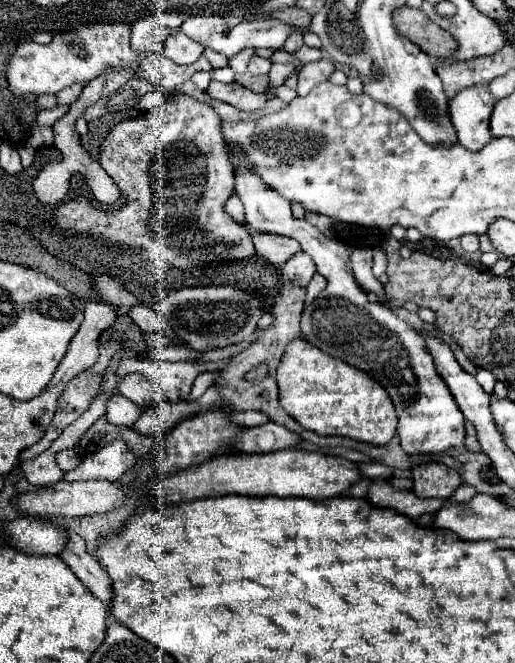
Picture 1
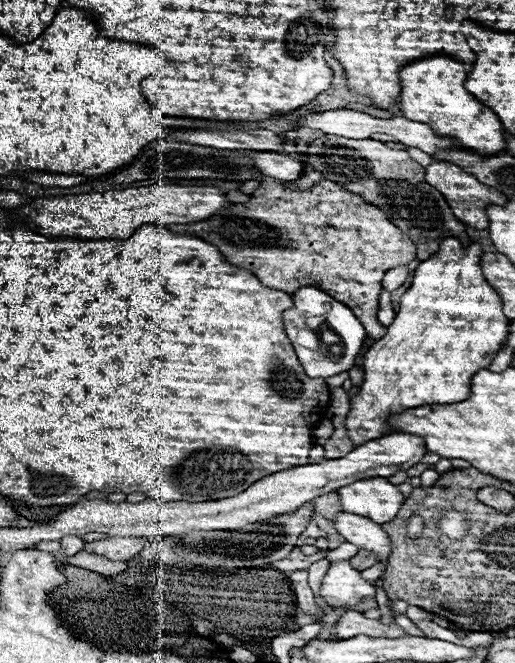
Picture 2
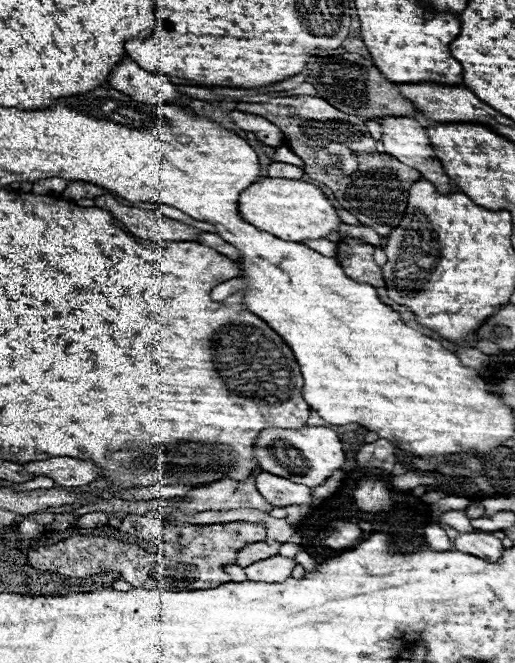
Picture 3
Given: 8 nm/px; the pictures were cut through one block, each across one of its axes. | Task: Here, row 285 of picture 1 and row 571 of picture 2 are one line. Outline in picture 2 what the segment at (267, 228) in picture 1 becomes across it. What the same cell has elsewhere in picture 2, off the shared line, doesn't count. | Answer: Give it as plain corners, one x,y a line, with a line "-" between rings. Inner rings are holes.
332,562
322,580
320,594
324,596
328,606
342,608
356,604
362,598
372,598
376,594
376,588
368,584
348,562

